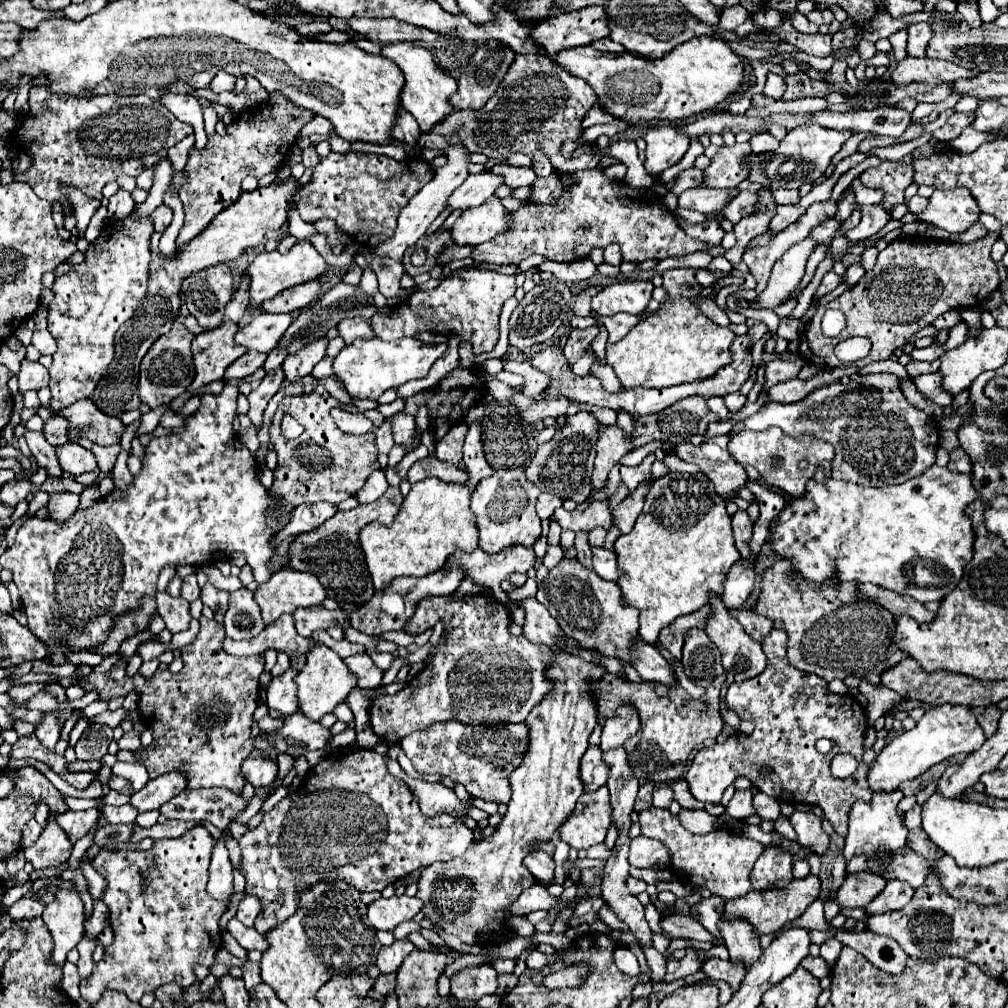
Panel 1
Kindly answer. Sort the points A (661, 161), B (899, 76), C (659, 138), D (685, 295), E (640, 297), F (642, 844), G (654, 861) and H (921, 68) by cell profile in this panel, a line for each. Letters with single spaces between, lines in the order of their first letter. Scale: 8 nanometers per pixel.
A C
B H
D
E
F G

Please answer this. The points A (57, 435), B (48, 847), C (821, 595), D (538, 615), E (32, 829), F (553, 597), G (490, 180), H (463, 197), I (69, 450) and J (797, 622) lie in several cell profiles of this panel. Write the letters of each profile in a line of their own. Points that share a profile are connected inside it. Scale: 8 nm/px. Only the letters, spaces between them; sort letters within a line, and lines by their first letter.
A
B
C J
D
E
F
G H
I

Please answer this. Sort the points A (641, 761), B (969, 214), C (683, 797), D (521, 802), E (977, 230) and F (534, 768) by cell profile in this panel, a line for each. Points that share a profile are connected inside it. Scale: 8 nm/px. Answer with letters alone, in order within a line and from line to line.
A
B
C
D F
E

